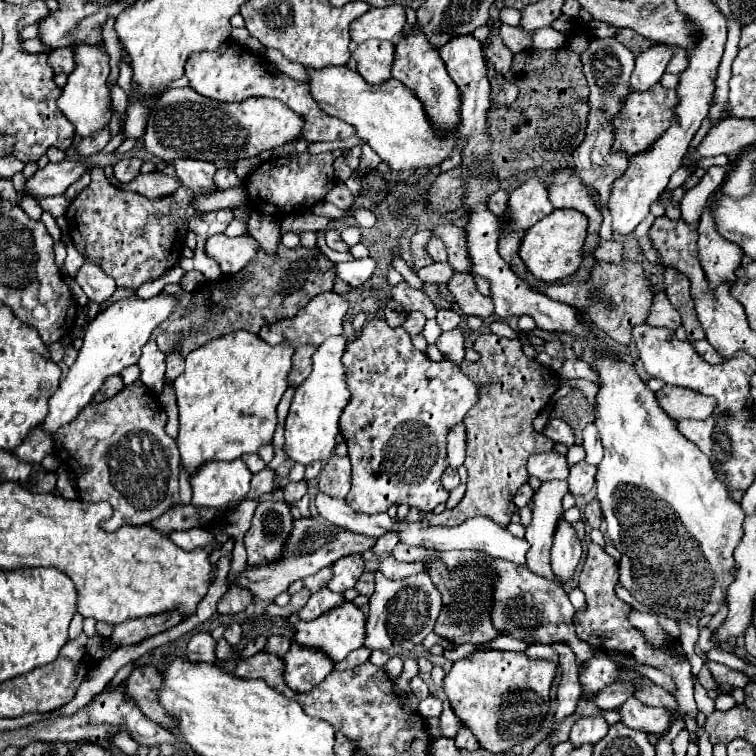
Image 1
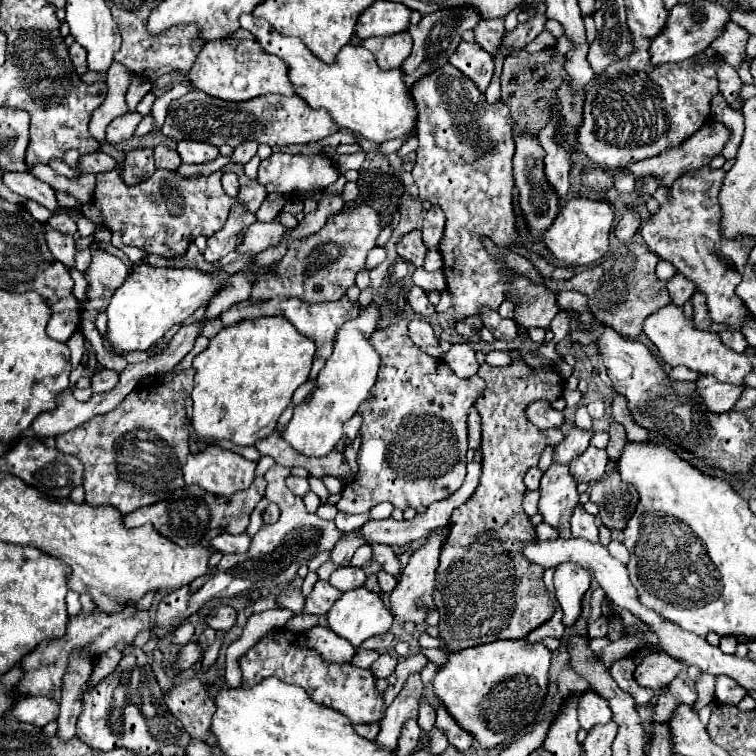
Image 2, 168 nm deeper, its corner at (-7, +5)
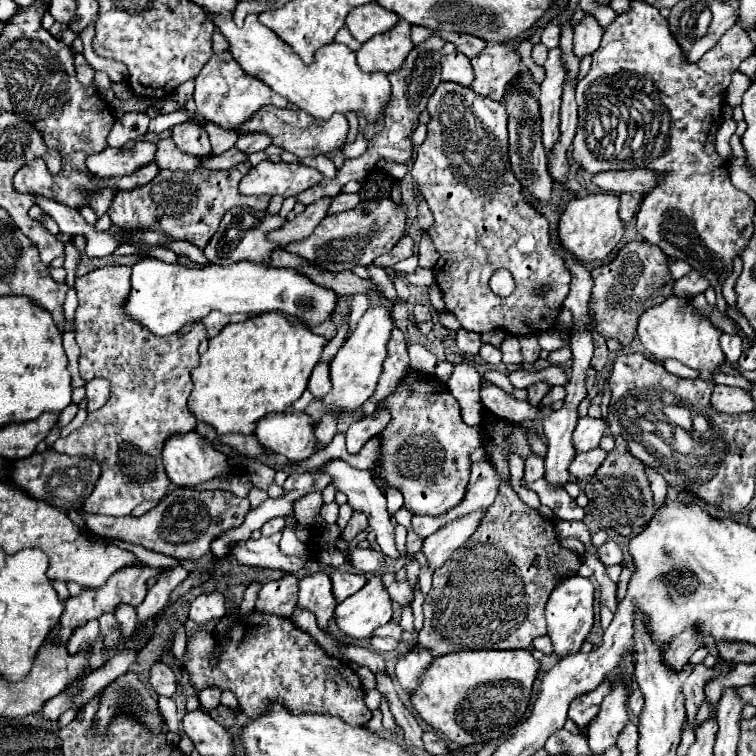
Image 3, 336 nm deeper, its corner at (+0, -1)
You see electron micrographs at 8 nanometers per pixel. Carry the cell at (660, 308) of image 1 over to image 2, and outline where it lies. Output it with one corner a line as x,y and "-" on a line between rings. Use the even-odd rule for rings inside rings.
675,274
669,282
667,282
667,290
669,290
669,296
671,296
671,304
675,306
683,306
691,294
695,292
695,284
691,280
687,280
683,274

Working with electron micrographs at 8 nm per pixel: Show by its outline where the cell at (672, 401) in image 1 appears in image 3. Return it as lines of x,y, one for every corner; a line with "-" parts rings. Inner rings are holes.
718,384
712,394
712,406
724,414
742,414
754,410
754,400
744,388

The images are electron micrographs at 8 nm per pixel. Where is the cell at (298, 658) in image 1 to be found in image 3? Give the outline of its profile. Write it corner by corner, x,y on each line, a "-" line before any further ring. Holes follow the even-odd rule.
284,574
280,580
270,580
262,584
256,600
256,610
278,616
290,616
298,600
296,588
298,588
298,578
294,574

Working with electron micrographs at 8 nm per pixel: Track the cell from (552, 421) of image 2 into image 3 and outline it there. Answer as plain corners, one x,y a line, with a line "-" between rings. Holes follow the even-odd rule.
482,378
480,396
482,396
482,404
486,406
488,412
492,412
494,416
500,416
504,420
516,422
516,424
520,424
522,420
536,420
540,414
540,410
536,406
516,400
512,394
504,392
500,386
496,386
484,378

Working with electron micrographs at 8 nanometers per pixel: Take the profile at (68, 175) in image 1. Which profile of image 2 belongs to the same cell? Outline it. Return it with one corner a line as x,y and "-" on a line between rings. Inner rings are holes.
97,150
97,152
93,152
93,154
81,156
81,158
79,158
79,166
77,166
75,170
77,170
79,174
89,174
89,172
99,174
99,172
107,172
107,170
113,170
113,168
115,168
115,160
113,160
109,154

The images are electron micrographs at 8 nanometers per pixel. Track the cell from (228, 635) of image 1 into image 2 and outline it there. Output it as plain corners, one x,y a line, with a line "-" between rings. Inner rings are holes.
219,606
217,610
213,610
207,616
209,626
215,628
215,630
229,630
229,628
233,628
235,620
237,620
237,612
231,606

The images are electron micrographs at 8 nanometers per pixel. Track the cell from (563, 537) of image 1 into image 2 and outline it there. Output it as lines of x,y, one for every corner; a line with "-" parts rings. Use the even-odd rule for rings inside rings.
563,562
555,568
555,590
559,606
563,608
563,624
571,626
581,612
581,598
591,582
589,570
577,566
575,562

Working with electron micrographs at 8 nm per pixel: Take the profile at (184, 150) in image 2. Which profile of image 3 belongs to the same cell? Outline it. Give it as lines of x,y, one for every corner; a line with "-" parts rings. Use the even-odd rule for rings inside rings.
182,122
182,124
176,124
172,128
172,138
176,142
176,146
186,152
186,154
192,154
192,156
208,156
212,150
210,150
210,140
208,140
208,134
206,130
202,130
202,126
198,122

